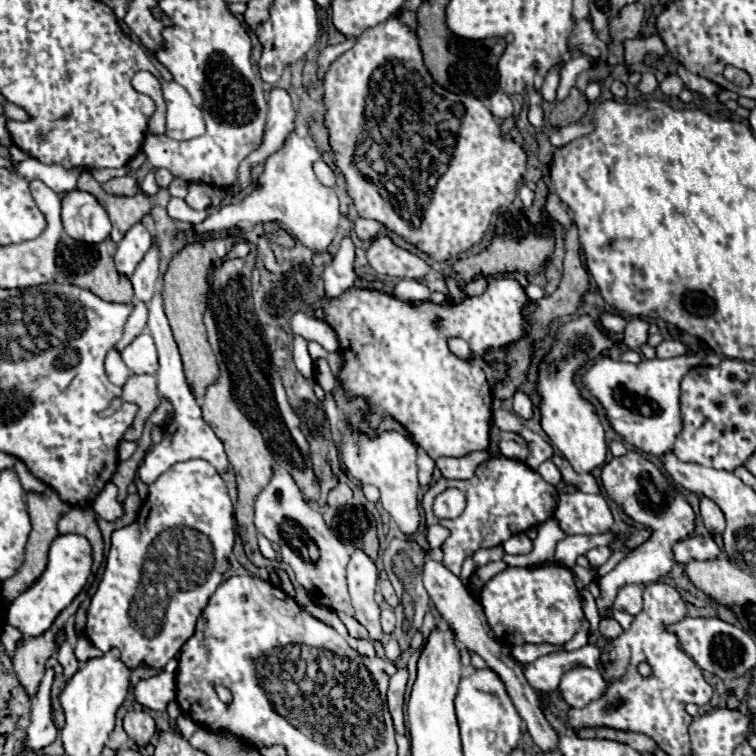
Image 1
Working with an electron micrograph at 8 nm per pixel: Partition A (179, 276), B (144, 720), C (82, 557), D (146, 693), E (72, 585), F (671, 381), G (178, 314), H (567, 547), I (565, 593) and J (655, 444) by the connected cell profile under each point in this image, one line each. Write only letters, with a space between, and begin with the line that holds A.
A G
B
C E
D
F J
H
I

